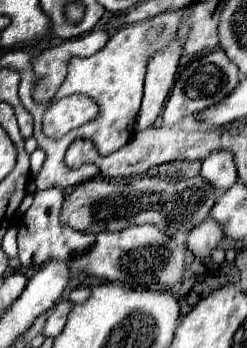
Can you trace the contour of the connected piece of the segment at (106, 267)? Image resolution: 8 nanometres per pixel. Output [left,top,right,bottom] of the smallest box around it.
[17,189,187,291]

